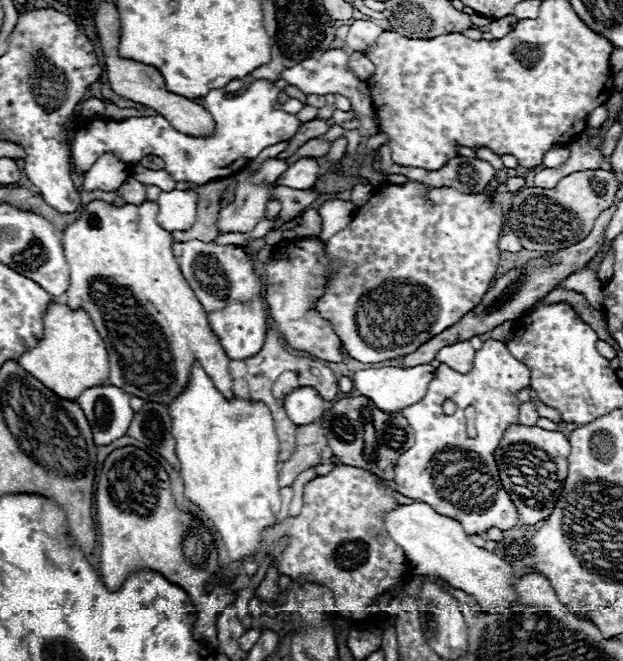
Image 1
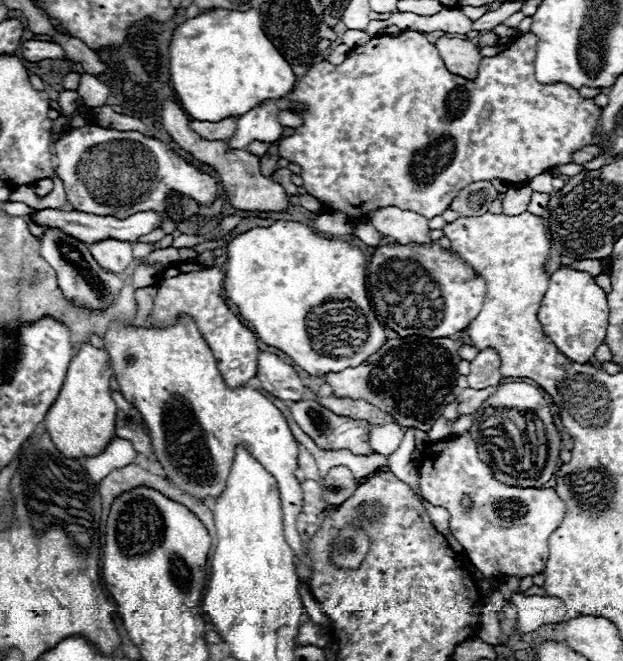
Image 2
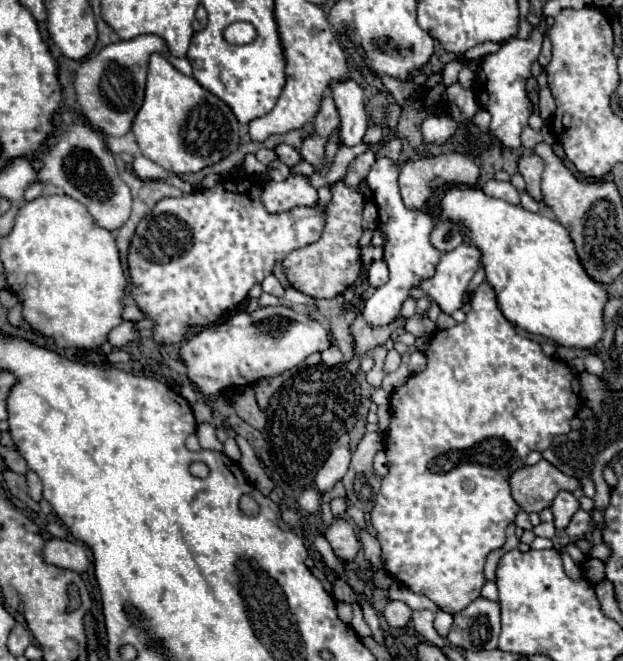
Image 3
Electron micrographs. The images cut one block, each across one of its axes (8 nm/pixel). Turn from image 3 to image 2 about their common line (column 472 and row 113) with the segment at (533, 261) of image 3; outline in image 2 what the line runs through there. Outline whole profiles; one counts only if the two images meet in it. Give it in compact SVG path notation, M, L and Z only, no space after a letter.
M216 8L178 26L170 42L170 78L182 110L200 122L242 116L266 100L282 98L296 84L290 64L266 38L254 8L248 12Z

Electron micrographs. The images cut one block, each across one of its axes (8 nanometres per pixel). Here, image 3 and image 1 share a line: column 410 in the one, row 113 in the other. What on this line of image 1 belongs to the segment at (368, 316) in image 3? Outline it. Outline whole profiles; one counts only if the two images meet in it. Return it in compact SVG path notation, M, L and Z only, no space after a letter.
M256 80L248 84L242 94L226 98L222 90L212 90L200 104L212 114L216 122L216 134L210 138L192 138L174 130L164 116L146 116L146 118L126 118L126 120L92 120L74 132L70 142L70 164L74 172L86 174L92 164L106 152L112 152L126 166L136 166L144 156L156 154L164 160L168 174L176 182L206 184L214 178L226 178L236 174L256 158L264 148L284 142L296 134L302 126L294 114L276 110L274 102L278 98L278 88L270 80Z

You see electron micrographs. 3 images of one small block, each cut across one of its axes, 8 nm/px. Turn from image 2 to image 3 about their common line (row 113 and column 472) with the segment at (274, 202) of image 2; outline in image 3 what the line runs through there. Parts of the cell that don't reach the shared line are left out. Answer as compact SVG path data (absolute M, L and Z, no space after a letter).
M452 152L452 154L438 154L438 156L420 156L414 160L406 160L402 164L398 182L400 182L400 194L402 200L408 208L412 210L424 210L426 208L426 200L432 196L434 186L452 186L452 184L466 184L466 186L474 186L478 182L480 170L478 166L468 160L466 156Z

